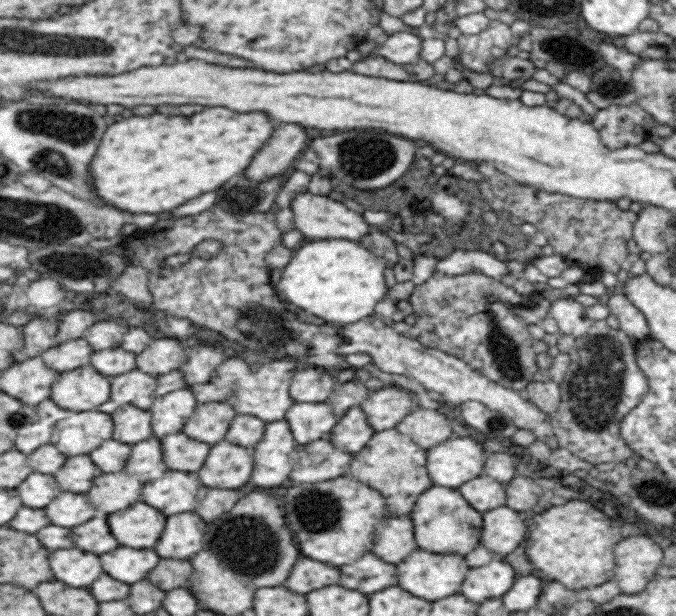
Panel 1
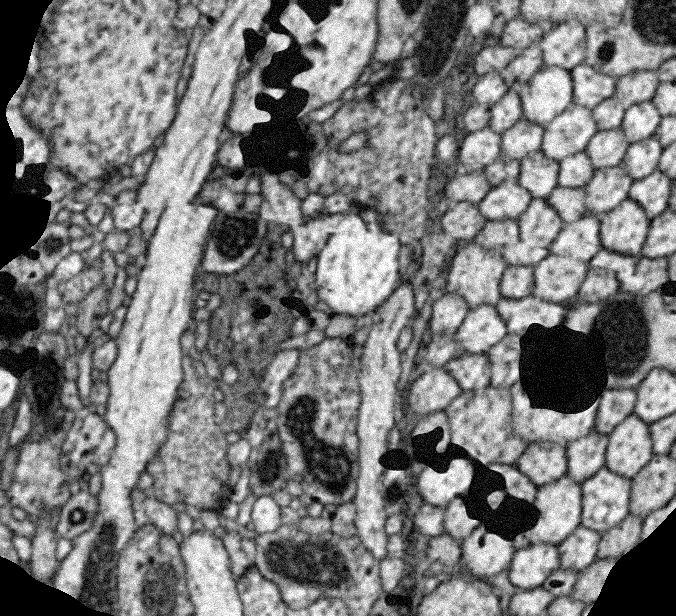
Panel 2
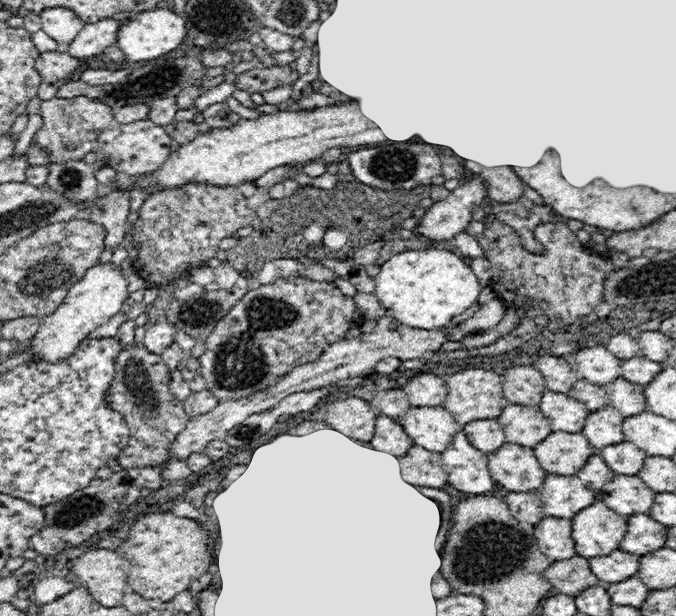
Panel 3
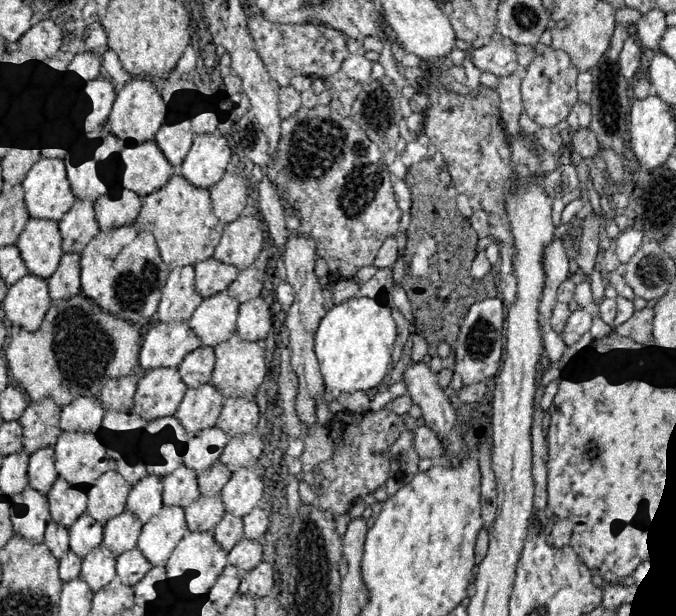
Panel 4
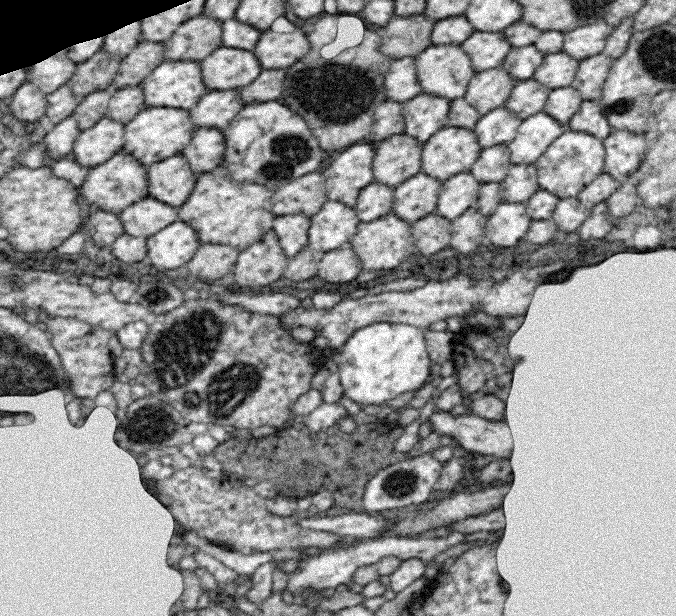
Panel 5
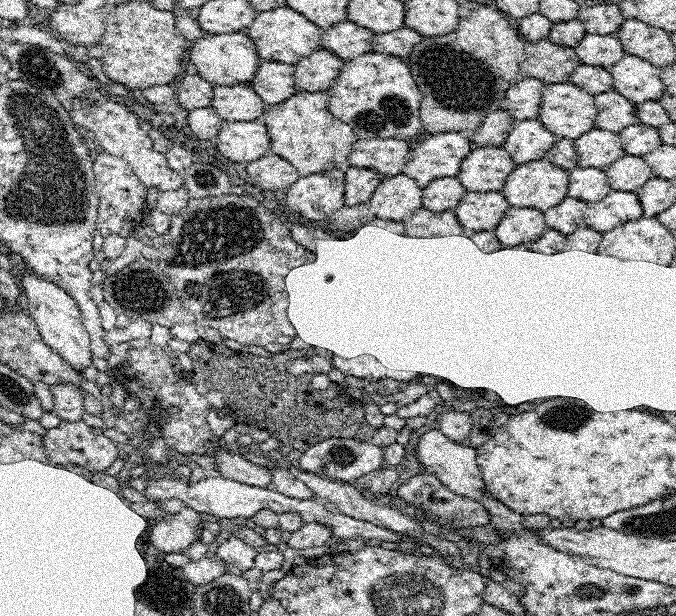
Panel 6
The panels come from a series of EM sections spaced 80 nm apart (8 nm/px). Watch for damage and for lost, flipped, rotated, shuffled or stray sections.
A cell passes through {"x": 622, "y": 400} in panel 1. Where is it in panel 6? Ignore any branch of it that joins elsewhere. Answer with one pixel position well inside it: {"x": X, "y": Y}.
{"x": 122, "y": 205}

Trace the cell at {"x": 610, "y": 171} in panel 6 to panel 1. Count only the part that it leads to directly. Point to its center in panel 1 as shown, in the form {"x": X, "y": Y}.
{"x": 76, "y": 475}

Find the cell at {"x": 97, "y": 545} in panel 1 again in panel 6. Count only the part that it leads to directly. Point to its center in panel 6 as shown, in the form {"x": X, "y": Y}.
{"x": 615, "y": 112}

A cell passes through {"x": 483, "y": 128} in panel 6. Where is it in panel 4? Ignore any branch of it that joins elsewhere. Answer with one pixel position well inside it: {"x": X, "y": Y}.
{"x": 117, "y": 394}

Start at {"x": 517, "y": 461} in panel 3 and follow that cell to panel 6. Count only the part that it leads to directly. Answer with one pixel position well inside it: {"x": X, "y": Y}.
{"x": 488, "y": 169}

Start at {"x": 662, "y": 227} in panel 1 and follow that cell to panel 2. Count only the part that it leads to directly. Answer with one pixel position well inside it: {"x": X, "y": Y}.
{"x": 163, "y": 516}

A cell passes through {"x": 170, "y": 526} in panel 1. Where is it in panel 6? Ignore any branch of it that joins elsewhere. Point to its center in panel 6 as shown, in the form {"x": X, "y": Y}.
{"x": 524, "y": 100}

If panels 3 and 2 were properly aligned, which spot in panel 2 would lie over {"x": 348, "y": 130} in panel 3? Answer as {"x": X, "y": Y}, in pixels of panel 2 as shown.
{"x": 181, "y": 252}

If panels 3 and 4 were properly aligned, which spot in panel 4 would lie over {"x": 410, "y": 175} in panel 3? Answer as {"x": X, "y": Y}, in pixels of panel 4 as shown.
{"x": 465, "y": 351}

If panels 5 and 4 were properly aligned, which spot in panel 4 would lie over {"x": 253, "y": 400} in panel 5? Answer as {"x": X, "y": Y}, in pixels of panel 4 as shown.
{"x": 373, "y": 212}

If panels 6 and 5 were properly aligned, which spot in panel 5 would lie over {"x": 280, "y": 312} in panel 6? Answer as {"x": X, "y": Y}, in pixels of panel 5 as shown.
{"x": 282, "y": 383}

